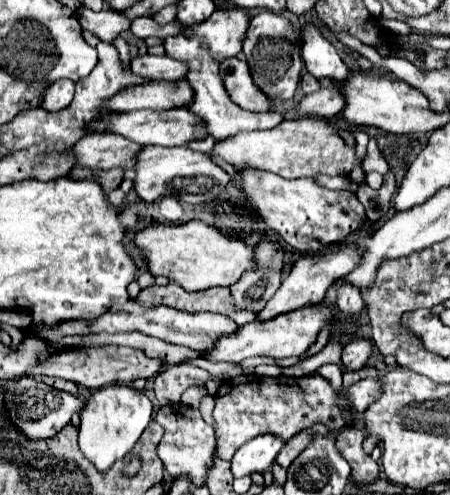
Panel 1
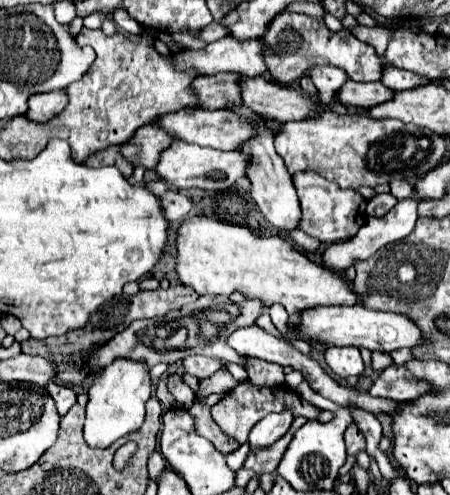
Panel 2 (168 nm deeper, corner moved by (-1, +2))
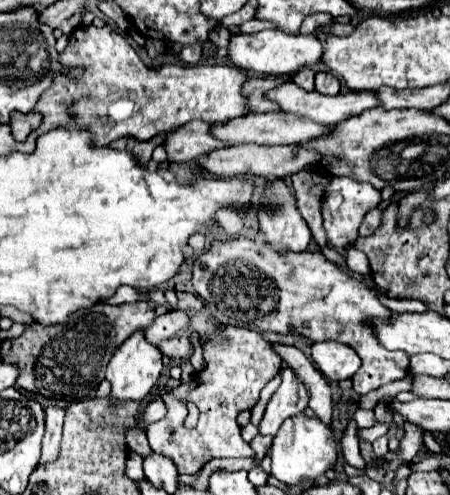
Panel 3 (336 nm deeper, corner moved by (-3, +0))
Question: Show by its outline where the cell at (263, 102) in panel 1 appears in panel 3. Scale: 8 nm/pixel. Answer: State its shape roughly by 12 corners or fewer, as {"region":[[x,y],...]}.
{"region":[[291,80],[265,98],[281,112],[337,124],[377,106],[373,92],[325,96]]}

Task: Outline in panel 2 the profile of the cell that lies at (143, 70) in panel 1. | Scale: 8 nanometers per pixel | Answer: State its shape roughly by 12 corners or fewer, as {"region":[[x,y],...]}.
{"region":[[225,36],[173,54],[181,70],[263,76],[261,40]]}

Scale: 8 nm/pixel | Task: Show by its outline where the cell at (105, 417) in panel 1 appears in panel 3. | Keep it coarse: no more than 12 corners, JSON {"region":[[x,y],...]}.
{"region":[[143,332],[113,354],[111,408],[143,400],[161,376],[161,354]]}

